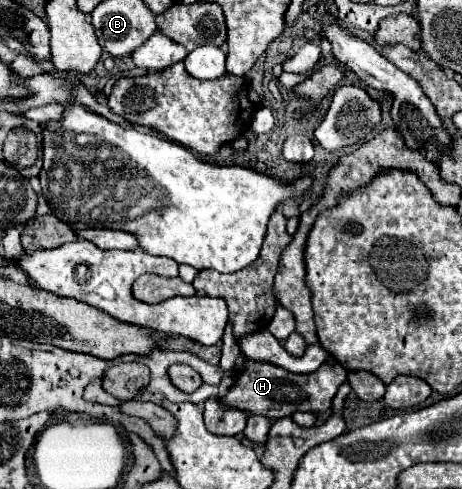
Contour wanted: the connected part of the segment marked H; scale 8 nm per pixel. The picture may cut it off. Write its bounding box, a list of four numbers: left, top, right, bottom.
[222,359,346,419]

